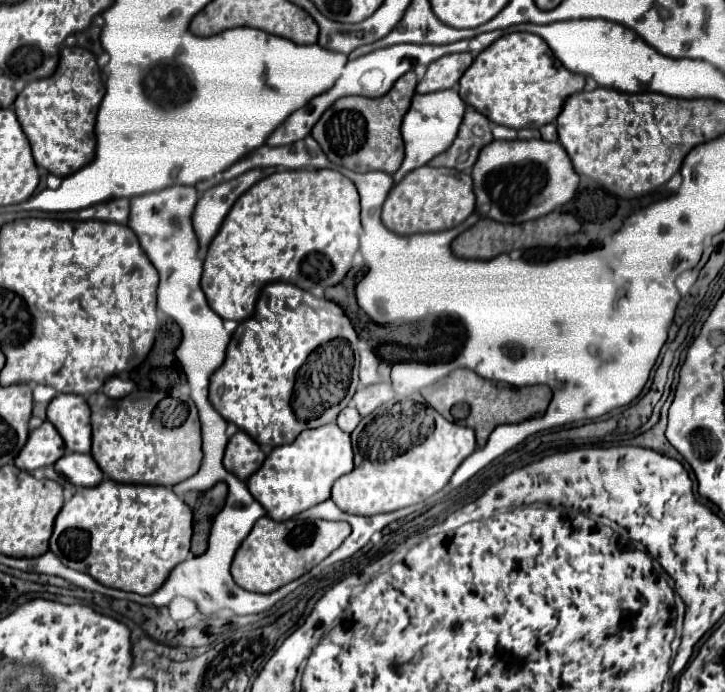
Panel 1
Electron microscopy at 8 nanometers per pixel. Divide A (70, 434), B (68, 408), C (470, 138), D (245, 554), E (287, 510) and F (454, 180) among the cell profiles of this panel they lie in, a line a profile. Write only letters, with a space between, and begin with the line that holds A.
A B
C
D
E
F

